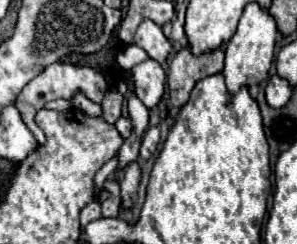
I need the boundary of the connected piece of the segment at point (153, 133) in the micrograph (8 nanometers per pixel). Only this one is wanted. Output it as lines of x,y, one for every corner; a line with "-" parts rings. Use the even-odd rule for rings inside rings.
150,126
142,138
142,146
140,146
140,158
142,160
148,160
156,148
158,148
158,142
160,142
160,130
156,126

